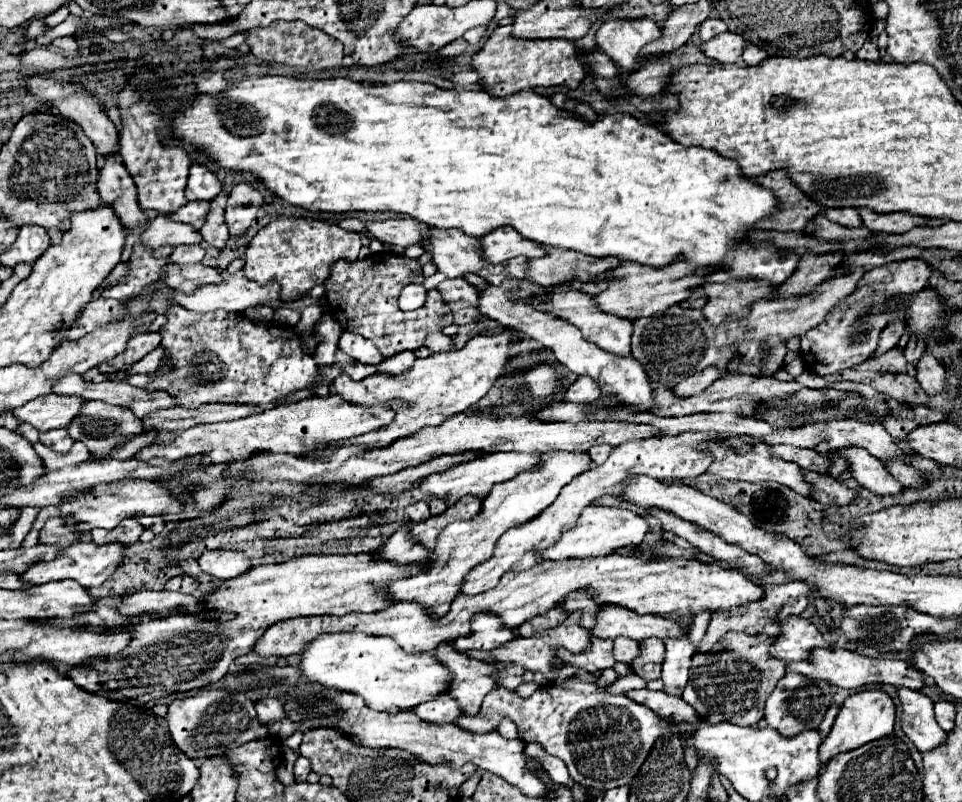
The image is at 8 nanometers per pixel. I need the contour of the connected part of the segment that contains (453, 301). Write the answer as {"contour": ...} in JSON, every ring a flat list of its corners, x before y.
{"contour":[[462,276,440,282,440,294,448,302,452,314,462,308,478,309,478,290]]}

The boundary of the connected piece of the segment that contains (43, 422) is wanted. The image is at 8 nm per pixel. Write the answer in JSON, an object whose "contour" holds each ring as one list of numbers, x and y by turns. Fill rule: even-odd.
{"contour":[[46,394,30,400,22,408,14,408,12,414,20,422,32,424,38,432,48,432,56,428,66,428,70,420,80,412,82,398,78,396,58,396]]}

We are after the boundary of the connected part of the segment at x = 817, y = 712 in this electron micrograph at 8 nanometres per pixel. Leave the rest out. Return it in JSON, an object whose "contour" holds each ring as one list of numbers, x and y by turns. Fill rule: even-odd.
{"contour":[[788,672,776,684,774,692,768,696,766,708,764,708,764,718,780,734,794,736,806,728,818,728,830,704,832,704,830,684,820,680,820,686,818,686,818,680,810,680,808,676,798,676,796,672]]}

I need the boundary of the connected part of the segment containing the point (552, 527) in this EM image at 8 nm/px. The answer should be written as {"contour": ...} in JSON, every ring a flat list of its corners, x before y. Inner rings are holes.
{"contour":[[684,432,678,436,658,436,658,438,648,438,648,440,628,440,624,444,620,444,618,448,612,450,610,458,602,464,596,466,592,470,586,470,584,474,576,476,570,484,566,484,560,492,560,496,546,508,540,512,540,516,536,516,534,520,518,526,518,528,510,528,510,532,506,532,496,548,492,558,488,558,486,562,474,566,462,582,462,594,468,596,476,596,482,594,490,588,494,588,498,584,498,580,506,574,506,572,520,572,526,568,532,568,534,564,540,562,540,552,554,546,558,542,558,536,562,534,564,526,572,526,576,524,580,512,592,504,596,498,604,496,604,494,618,494,620,490,624,490,630,482,630,478,634,476,650,476,650,478,672,478,676,482,684,482,684,480,692,480,700,474,704,474,708,470,708,466,712,464,714,456,710,456,710,452,706,454,706,448,702,448,704,442,714,442,714,440,728,440,730,446,736,452,748,452,750,448,754,448,754,444,742,440,738,434,706,434,706,432]]}

